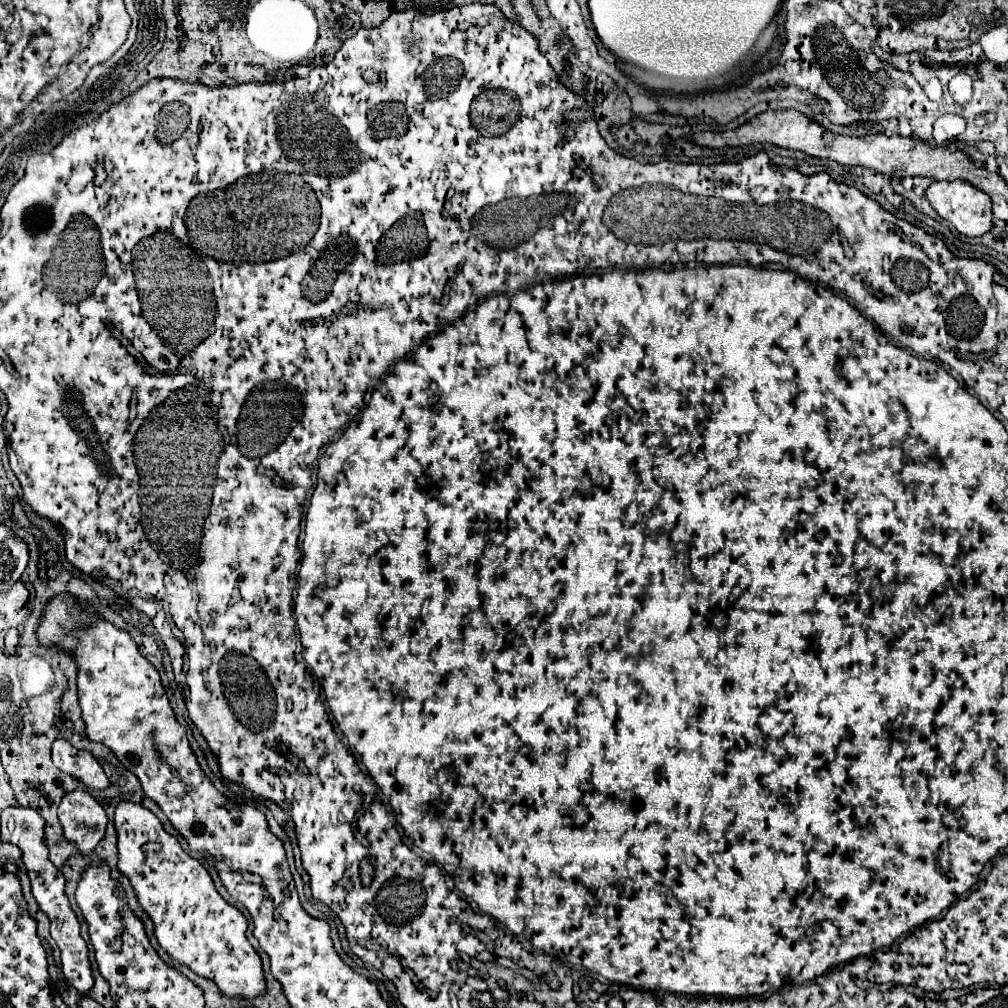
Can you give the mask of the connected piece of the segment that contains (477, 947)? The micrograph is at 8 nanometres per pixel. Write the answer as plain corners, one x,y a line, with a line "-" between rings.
470,934
468,937
468,941
460,941
460,945
456,947
456,949
460,949
460,953
466,953
470,956
476,956
479,951
484,949
483,944
480,941
476,941
476,937

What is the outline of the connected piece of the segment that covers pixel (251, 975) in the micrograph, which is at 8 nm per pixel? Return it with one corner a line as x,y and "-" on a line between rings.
122,801
116,807
118,871
130,879
140,907
154,923
160,947
196,975
218,985
226,997
256,999
266,993
262,959
246,939
246,917
216,891
210,873
168,835
146,807

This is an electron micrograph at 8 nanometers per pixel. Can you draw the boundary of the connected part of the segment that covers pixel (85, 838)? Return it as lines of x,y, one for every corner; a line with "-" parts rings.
82,789
64,795
58,807
58,819
64,829
64,839
82,855
90,855
96,849
108,823
102,805

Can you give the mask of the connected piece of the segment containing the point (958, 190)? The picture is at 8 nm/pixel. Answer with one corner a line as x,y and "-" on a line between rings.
934,181
926,189
926,199
930,201
932,209
942,219
952,223
962,235
980,237
980,235
984,235
992,229
992,211
990,211
992,201
988,199
988,195
984,195
980,189
972,187
970,183
964,183
964,181

